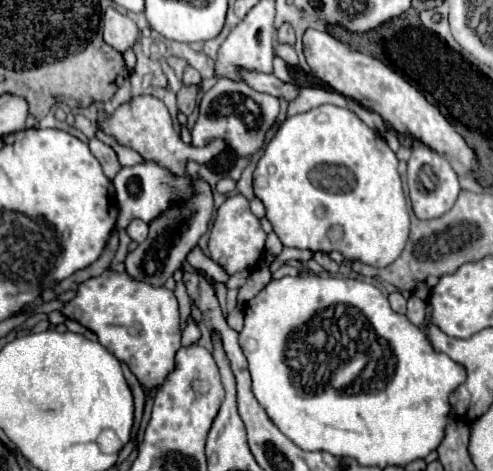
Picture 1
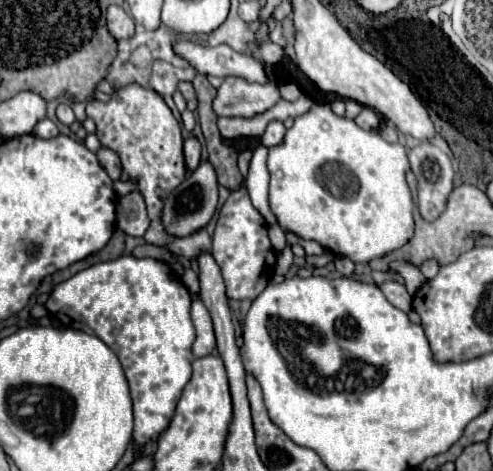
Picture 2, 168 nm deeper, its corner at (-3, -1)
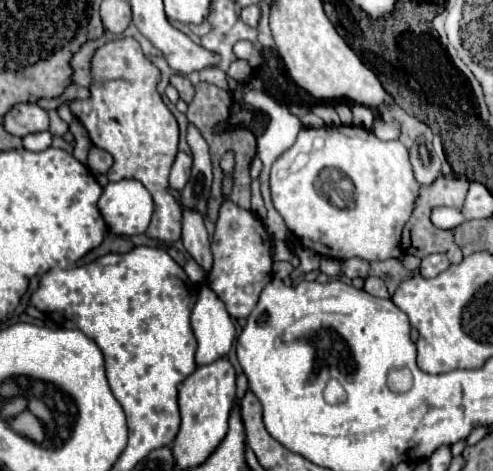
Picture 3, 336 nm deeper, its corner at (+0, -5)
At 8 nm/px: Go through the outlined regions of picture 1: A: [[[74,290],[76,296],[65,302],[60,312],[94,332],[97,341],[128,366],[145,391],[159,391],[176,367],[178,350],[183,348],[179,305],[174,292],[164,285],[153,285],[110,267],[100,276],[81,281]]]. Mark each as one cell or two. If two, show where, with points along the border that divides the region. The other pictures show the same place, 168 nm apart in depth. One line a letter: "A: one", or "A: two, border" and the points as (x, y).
A: one

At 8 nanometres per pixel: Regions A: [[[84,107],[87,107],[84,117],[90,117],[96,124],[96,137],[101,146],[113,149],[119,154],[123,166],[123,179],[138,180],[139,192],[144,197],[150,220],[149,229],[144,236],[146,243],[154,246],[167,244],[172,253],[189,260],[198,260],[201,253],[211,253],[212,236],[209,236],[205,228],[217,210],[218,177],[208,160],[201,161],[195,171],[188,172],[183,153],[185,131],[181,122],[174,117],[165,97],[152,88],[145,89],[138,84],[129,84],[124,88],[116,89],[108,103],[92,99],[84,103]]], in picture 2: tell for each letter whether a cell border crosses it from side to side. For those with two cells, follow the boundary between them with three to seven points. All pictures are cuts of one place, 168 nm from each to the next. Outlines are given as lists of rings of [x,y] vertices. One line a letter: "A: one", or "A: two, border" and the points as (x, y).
A: two, border (188, 172), (163, 200), (159, 220), (163, 231), (171, 237), (188, 236), (204, 228)

